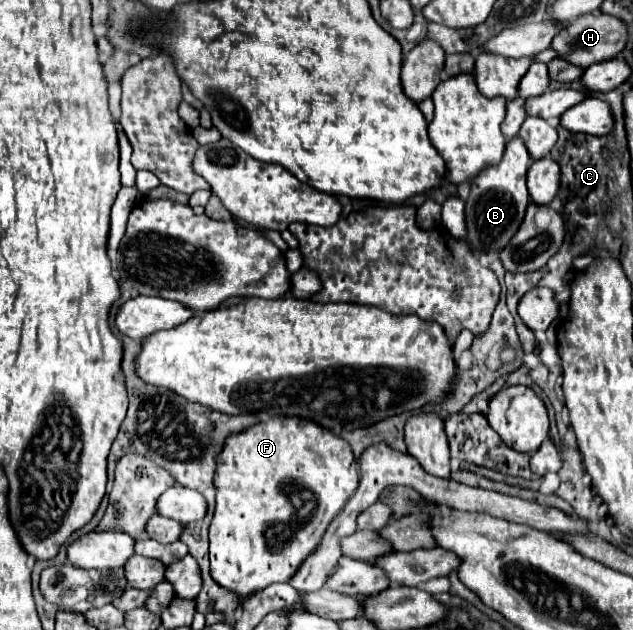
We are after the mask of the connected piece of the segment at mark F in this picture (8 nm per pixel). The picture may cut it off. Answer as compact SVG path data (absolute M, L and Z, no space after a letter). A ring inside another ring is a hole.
M269 419L269 421L261 421L253 427L249 427L243 433L235 433L227 439L223 451L219 453L217 459L217 473L215 473L215 489L217 489L217 507L215 507L215 515L209 527L209 561L211 561L211 577L225 589L229 589L231 593L237 595L237 599L247 599L249 595L263 591L265 587L269 587L271 583L287 583L297 569L301 567L301 563L319 547L329 523L333 521L333 517L339 513L339 509L343 509L343 505L349 501L349 497L357 491L359 485L359 471L357 471L357 463L353 457L353 451L349 447L347 441L335 437L329 431L323 431L317 423L309 423L305 419Z

